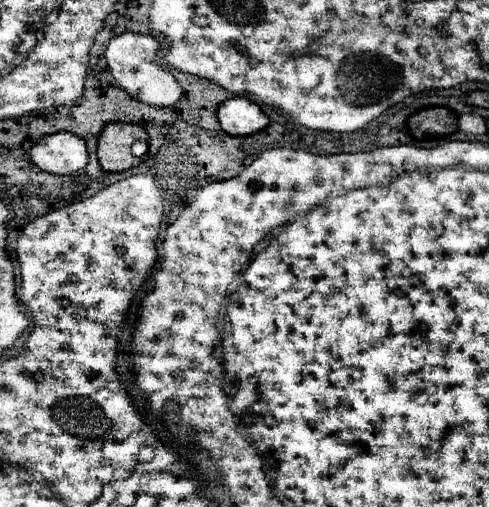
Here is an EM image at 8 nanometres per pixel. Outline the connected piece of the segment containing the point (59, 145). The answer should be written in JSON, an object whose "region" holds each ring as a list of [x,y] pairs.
{"region":[[[70,132],[48,134],[30,150],[32,162],[50,174],[74,174],[88,164],[88,152],[82,138]]]}

